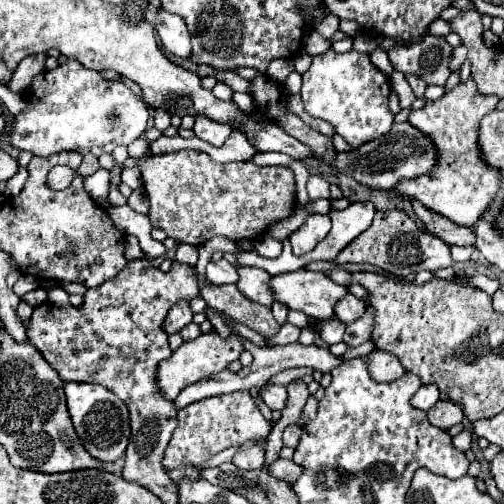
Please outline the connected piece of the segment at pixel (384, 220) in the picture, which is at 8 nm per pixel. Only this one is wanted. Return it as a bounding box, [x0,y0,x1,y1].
[334,211,450,275]

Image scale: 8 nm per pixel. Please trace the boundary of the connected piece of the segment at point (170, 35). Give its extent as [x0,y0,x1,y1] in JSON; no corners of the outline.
[156,9,192,59]

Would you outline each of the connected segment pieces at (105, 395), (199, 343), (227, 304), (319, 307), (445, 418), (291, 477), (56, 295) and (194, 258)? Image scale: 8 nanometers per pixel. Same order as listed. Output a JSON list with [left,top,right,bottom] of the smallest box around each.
[[64,383,130,463],[158,329,244,399],[194,269,280,337],[270,269,348,321],[428,401,464,429],[268,459,302,483],[48,287,70,307],[175,243,198,267]]

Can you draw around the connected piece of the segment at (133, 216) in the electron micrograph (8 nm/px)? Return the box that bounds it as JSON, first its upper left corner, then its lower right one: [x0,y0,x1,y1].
[108,205,168,255]

